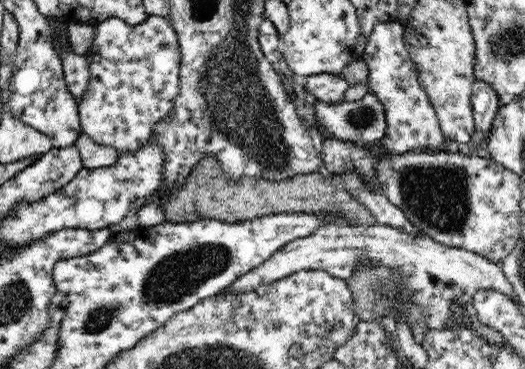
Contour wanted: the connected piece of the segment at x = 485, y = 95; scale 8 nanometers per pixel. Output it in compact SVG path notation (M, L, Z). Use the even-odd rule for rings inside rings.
M475 79L471 95L473 120L477 132L486 132L492 127L493 119L501 107L499 94L487 82Z

